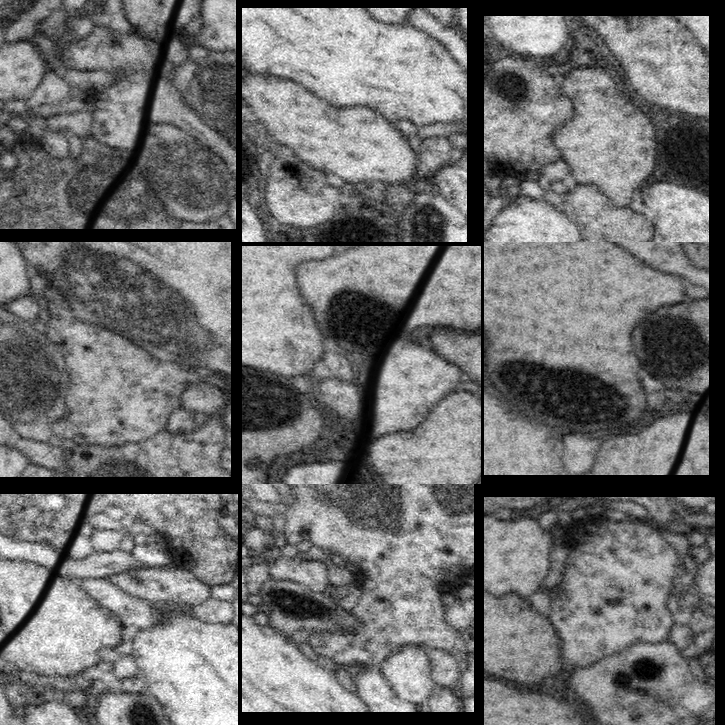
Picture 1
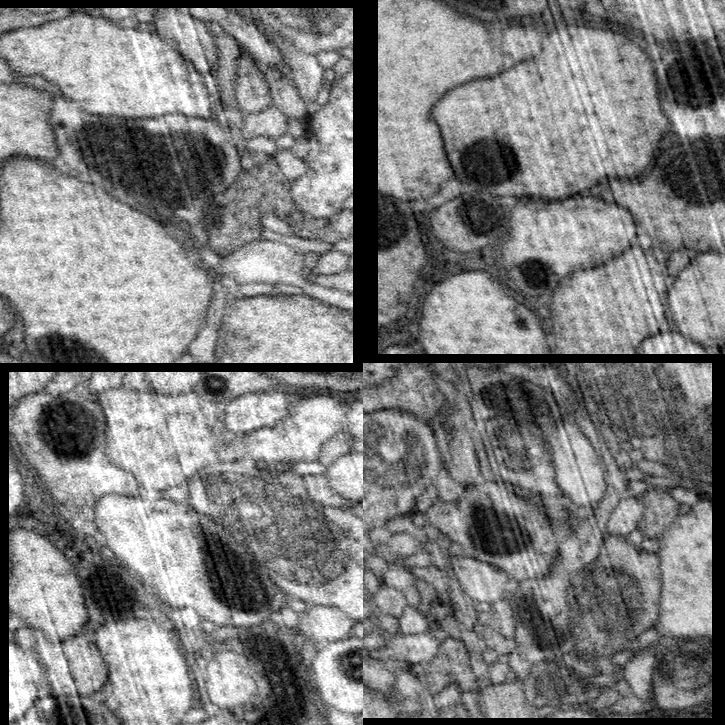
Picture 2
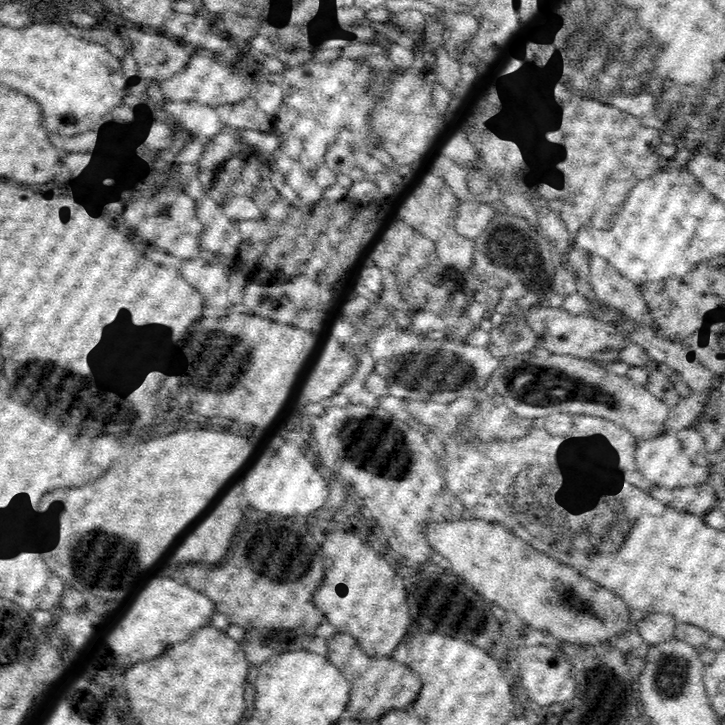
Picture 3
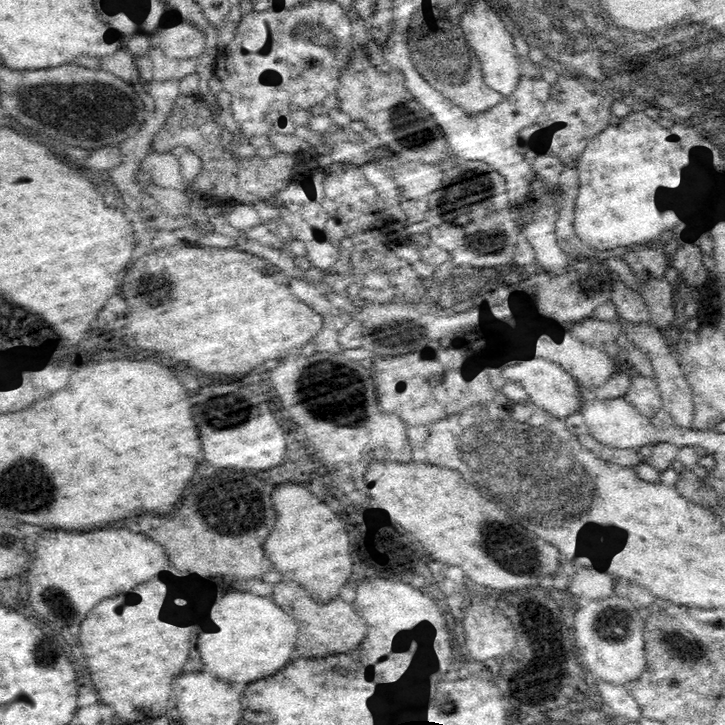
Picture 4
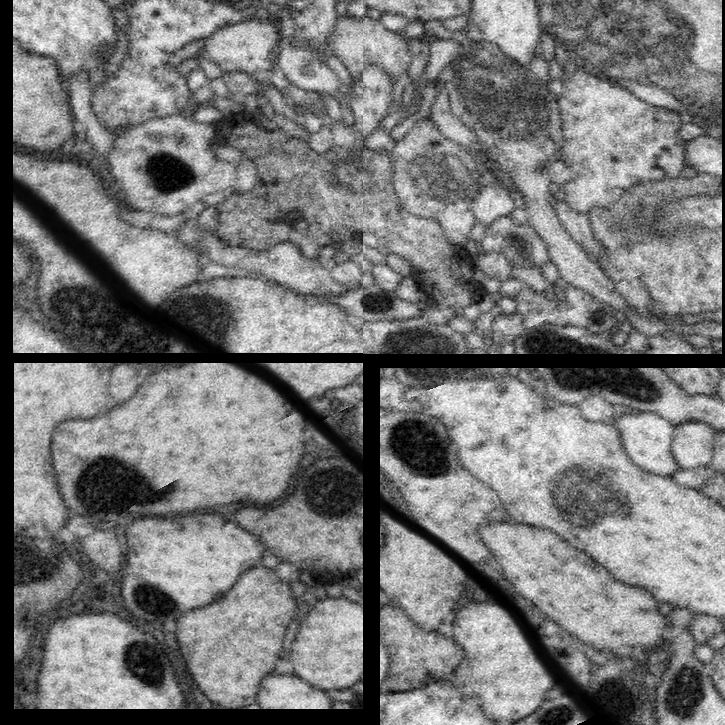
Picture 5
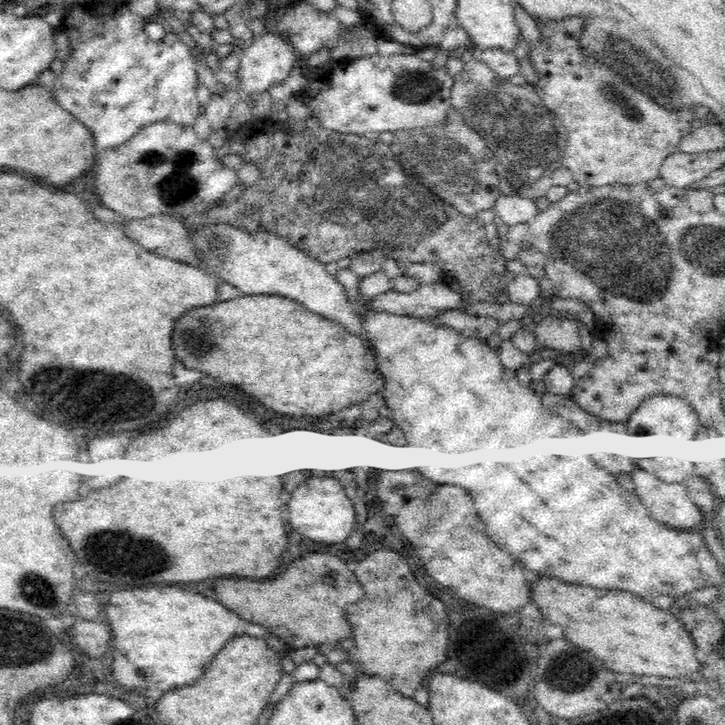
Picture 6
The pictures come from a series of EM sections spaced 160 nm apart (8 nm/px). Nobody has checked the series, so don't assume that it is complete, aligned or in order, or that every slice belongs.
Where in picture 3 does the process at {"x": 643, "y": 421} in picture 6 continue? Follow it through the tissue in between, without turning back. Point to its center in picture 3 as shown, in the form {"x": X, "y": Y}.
{"x": 661, "y": 461}

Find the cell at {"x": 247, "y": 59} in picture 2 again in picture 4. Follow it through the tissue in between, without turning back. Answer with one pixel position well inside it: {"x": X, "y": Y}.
{"x": 180, "y": 41}

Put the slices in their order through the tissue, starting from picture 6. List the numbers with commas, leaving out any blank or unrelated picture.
6, 1, 5, 3, 4, 2

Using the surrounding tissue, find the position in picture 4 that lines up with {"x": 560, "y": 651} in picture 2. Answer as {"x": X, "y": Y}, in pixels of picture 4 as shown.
{"x": 479, "y": 258}

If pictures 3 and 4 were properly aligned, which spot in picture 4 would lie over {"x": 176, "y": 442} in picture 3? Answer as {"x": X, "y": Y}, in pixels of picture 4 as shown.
{"x": 115, "y": 373}

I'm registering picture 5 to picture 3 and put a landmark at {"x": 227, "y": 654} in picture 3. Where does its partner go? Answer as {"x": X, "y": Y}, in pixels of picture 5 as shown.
{"x": 268, "y": 595}

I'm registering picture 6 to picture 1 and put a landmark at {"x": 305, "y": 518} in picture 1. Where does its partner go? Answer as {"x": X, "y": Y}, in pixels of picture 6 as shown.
{"x": 567, "y": 271}

